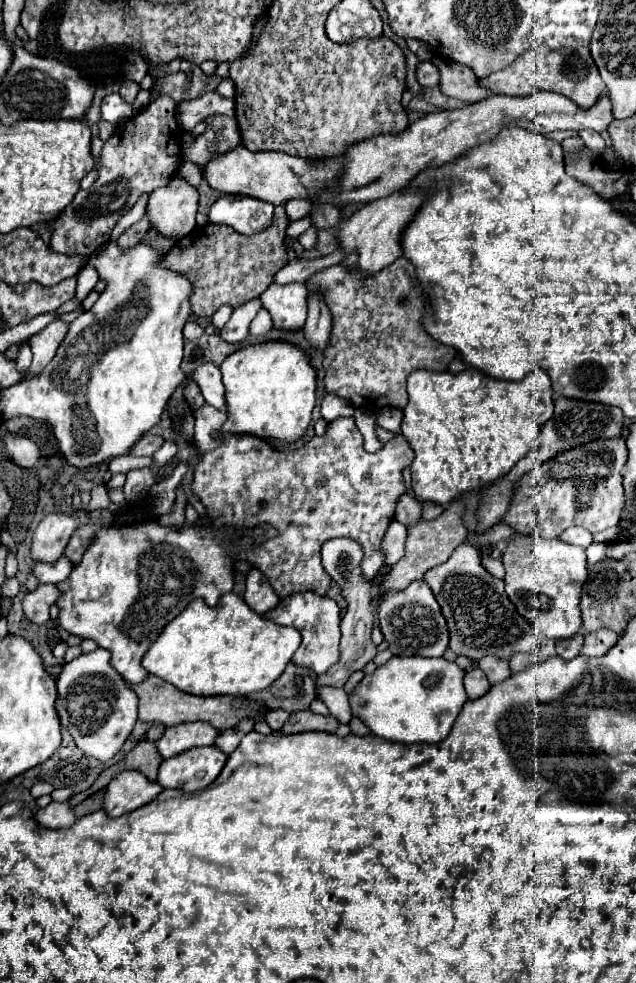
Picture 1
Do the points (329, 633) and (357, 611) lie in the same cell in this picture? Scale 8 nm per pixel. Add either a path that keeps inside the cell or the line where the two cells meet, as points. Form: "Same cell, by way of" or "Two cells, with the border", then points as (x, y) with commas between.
Two cells, with the border (317, 675), (324, 674), (324, 672), (327, 672), (333, 665), (336, 665), (336, 662), (338, 662), (339, 660), (339, 645), (341, 640), (341, 617)

